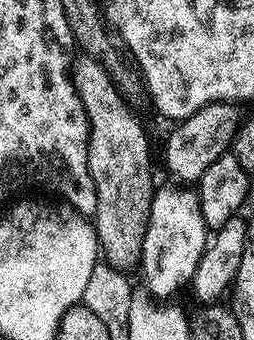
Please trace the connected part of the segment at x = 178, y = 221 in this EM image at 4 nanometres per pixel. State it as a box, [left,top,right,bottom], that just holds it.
[140,189,208,301]

